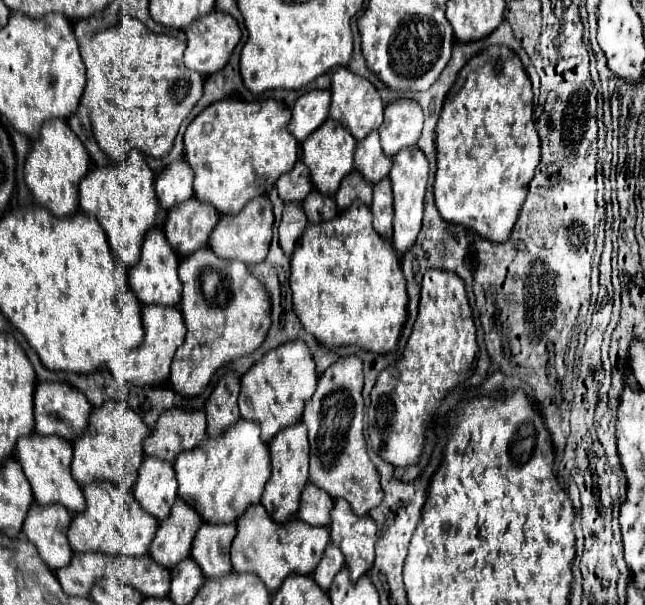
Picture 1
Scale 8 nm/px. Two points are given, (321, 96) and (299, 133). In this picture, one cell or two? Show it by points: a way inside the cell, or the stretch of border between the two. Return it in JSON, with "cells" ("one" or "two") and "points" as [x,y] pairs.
{"cells":"one","points":[[313,123]]}

